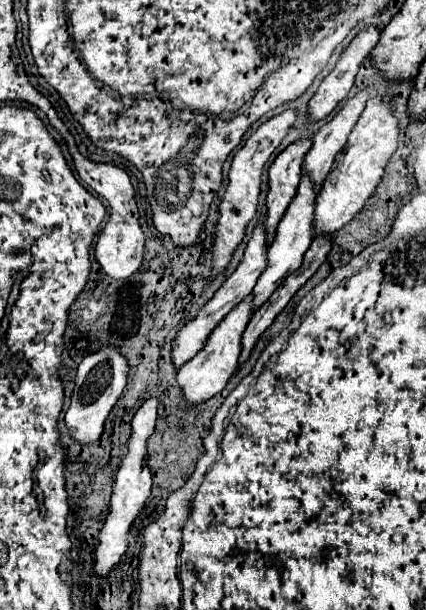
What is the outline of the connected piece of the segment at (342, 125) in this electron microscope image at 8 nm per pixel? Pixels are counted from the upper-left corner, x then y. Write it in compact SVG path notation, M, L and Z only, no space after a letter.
M369 89L359 91L353 99L347 101L347 105L329 123L325 123L315 133L313 145L303 157L303 173L309 175L309 179L315 185L315 191L323 187L323 181L335 161L335 155L345 145L347 133L351 133L351 129L355 127L355 121L363 113L369 97L371 97Z

